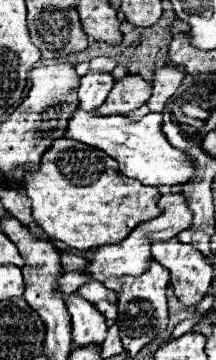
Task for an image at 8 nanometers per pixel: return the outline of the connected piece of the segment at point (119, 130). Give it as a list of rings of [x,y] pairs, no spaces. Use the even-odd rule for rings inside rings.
[[[75,111],[67,127],[67,137],[77,139],[89,147],[105,151],[119,163],[119,171],[127,177],[141,181],[143,185],[183,185],[195,179],[195,161],[185,151],[175,149],[161,131],[161,113],[149,113],[141,121],[133,123],[125,115],[87,115],[85,111]]]

